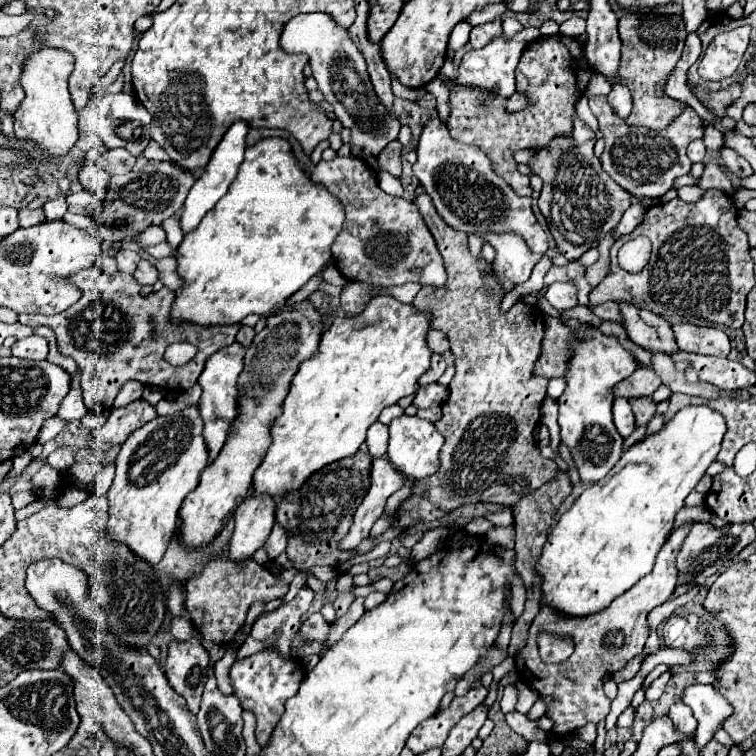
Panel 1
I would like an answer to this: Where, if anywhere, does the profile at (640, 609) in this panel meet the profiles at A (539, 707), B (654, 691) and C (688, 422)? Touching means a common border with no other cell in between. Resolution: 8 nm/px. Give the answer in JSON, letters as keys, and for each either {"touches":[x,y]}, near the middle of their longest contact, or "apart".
{"A":{"touches":[546,695]},"B":"apart","C":{"touches":[616,596]}}

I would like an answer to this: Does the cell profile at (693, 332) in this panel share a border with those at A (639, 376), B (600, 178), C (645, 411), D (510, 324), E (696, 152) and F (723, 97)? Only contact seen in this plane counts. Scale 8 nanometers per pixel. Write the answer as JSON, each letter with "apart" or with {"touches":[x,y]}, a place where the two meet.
{"A":"apart","B":"apart","C":"apart","D":"apart","E":"apart","F":"apart"}

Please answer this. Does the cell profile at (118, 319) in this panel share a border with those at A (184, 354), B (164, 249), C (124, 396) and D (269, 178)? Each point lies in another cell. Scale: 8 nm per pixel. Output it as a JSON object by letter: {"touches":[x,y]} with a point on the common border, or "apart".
{"A":{"touches":[183,363]},"B":"apart","C":{"touches":[122,384]},"D":{"touches":[193,321]}}

